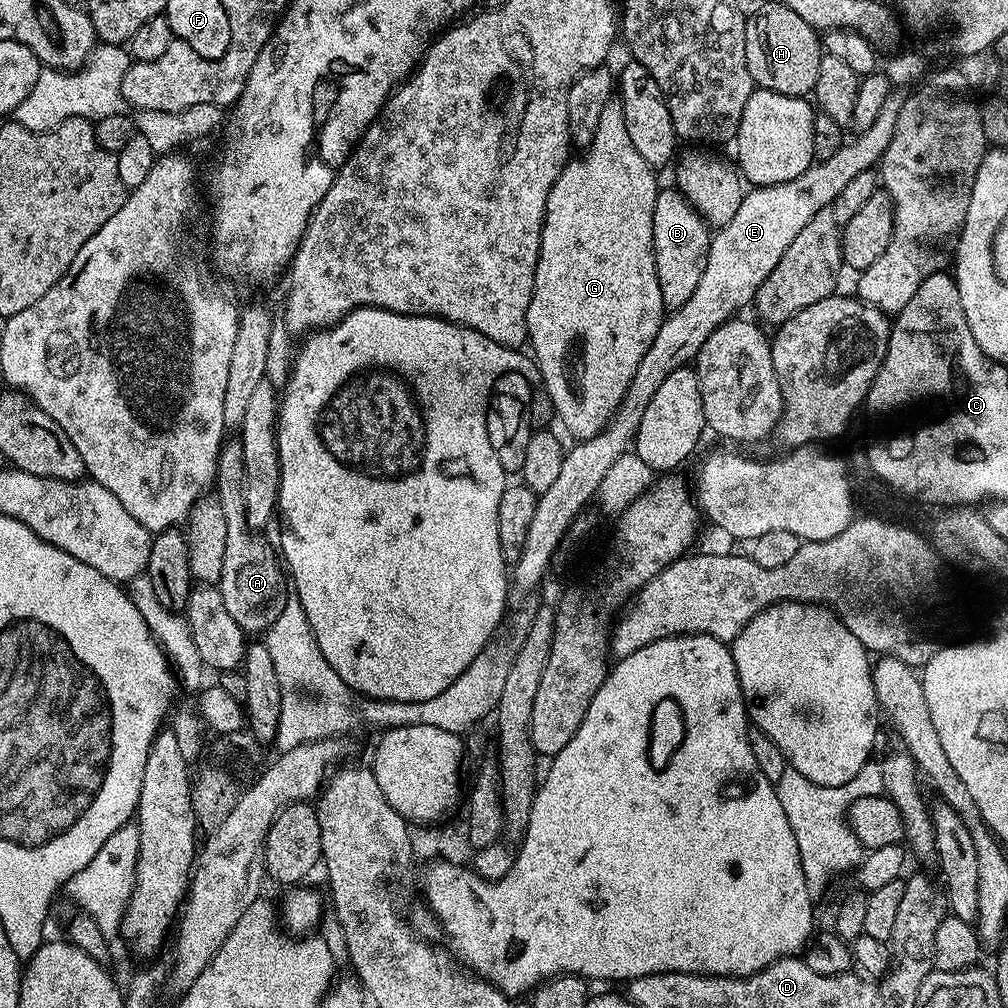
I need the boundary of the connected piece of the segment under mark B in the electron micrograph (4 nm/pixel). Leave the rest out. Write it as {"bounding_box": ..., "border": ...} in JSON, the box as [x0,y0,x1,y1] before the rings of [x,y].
{"bounding_box":[652,187,710,310],"border":[[[661,187],[654,202],[654,226],[652,227],[652,249],[658,274],[658,286],[662,290],[665,309],[675,310],[690,302],[690,294],[698,287],[698,281],[706,270],[710,228],[696,212],[691,202],[675,187]]]}

